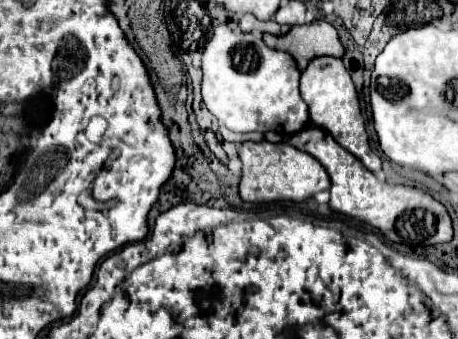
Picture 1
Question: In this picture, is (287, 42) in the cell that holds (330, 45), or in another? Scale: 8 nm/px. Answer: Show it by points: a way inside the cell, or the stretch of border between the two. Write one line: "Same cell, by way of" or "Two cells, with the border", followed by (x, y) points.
Same cell, by way of (309, 41)

